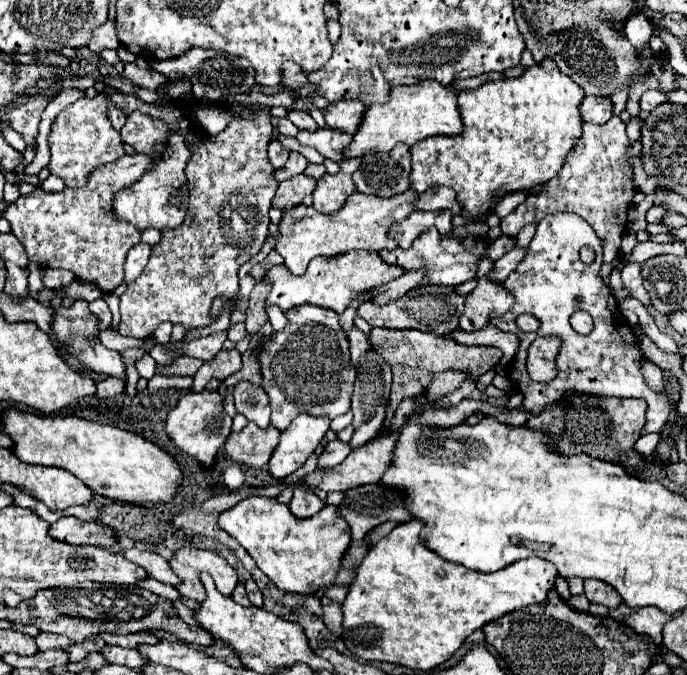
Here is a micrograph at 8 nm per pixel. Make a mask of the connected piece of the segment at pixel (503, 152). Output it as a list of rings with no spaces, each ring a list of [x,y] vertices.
[[[552,58],[526,68],[522,76],[510,80],[496,80],[478,86],[476,90],[462,90],[458,94],[458,108],[462,114],[464,130],[458,136],[432,136],[410,148],[412,174],[410,184],[422,194],[432,186],[448,186],[456,190],[462,204],[464,218],[480,218],[492,212],[490,204],[498,196],[514,190],[530,190],[546,180],[554,178],[562,168],[568,152],[574,148],[582,134],[580,102],[584,98],[582,88],[566,76]]]

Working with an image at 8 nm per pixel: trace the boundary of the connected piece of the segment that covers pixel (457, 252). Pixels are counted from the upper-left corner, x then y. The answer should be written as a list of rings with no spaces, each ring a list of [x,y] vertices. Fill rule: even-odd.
[[[476,222],[476,224],[466,224],[456,228],[454,236],[440,236],[438,230],[430,230],[426,232],[426,236],[418,236],[418,240],[414,240],[414,244],[404,250],[404,248],[396,248],[396,250],[380,250],[380,258],[384,262],[390,262],[392,266],[400,266],[404,268],[404,272],[410,270],[424,270],[424,284],[434,284],[434,286],[456,286],[462,284],[466,280],[472,280],[476,274],[476,262],[480,260],[482,254],[486,254],[486,232],[488,226],[484,222]],[[468,232],[474,232],[482,238],[482,244],[478,244],[478,248],[472,248],[470,252],[464,252],[464,248],[458,244],[460,236],[466,236]]]

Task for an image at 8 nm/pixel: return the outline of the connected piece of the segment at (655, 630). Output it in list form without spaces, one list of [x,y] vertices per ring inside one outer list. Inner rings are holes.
[[[654,606],[638,608],[636,612],[622,618],[622,622],[628,624],[630,628],[634,628],[634,632],[650,636],[656,644],[662,644],[662,628],[668,620],[670,620],[670,616]]]

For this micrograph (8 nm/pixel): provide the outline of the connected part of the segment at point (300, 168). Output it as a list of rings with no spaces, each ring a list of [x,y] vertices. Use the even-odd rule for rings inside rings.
[[[290,152],[290,158],[284,164],[284,168],[278,168],[272,176],[274,176],[276,182],[282,182],[282,180],[288,180],[288,178],[292,178],[296,174],[302,174],[306,166],[308,166],[308,160],[300,152]]]

